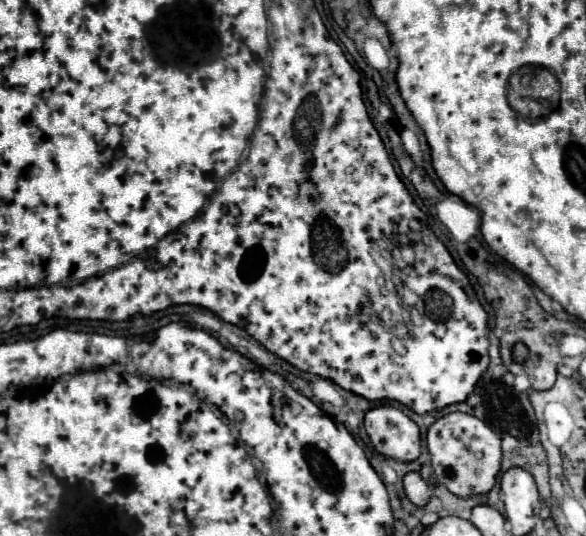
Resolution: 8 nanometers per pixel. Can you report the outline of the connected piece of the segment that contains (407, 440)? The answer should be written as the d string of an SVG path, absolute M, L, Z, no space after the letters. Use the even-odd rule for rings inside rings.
M378 406L366 412L366 434L386 458L412 462L420 456L420 430L418 426L394 406Z

